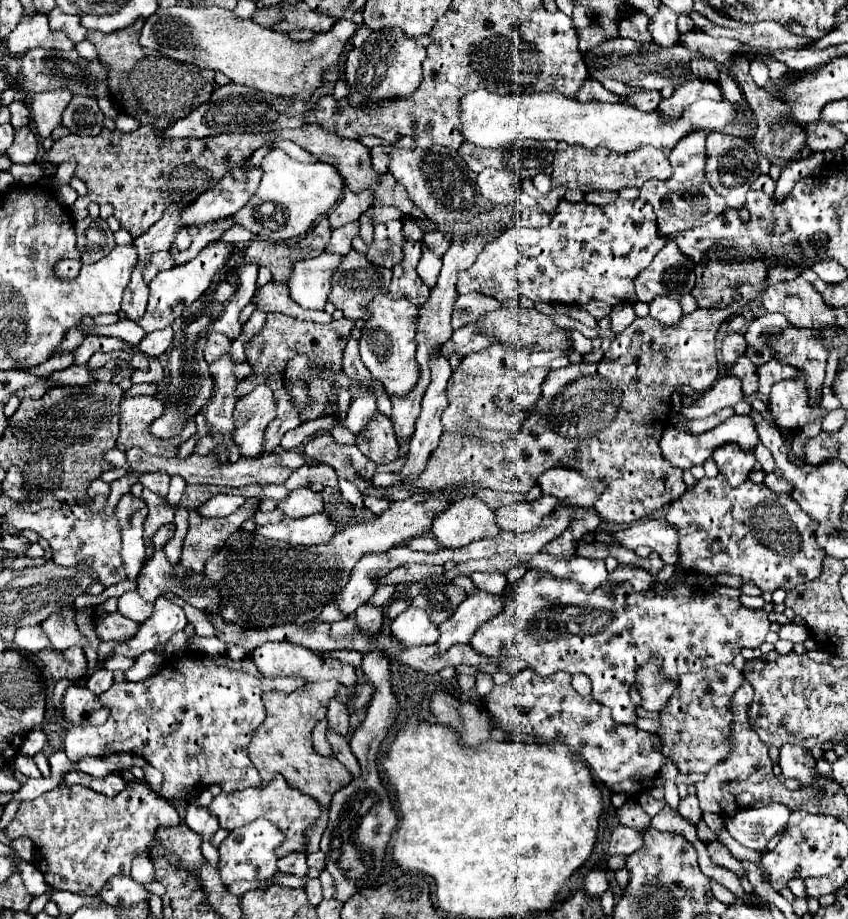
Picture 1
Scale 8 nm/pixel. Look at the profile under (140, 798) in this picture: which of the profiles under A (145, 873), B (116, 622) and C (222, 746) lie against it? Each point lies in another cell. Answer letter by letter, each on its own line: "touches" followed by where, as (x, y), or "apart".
A: touches (133, 859)
B: apart
C: touches (165, 798)

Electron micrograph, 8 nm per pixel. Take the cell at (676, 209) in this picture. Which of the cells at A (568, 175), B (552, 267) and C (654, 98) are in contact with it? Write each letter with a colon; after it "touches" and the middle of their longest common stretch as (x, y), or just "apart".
A: touches (651, 179)
B: touches (648, 204)
C: apart

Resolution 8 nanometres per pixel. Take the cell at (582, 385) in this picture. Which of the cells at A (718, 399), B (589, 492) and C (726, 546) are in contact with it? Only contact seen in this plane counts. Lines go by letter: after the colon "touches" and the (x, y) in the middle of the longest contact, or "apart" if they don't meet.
A: touches (713, 383)
B: touches (581, 474)
C: touches (680, 496)

